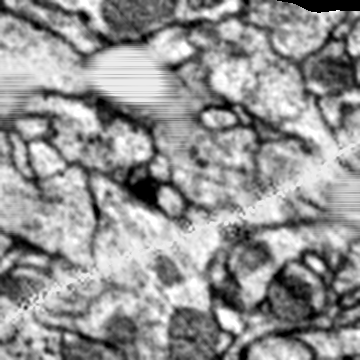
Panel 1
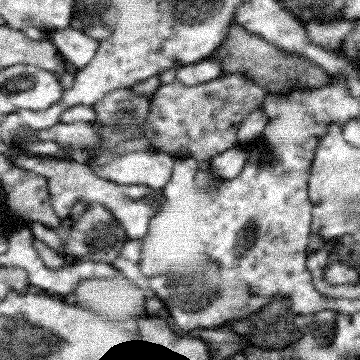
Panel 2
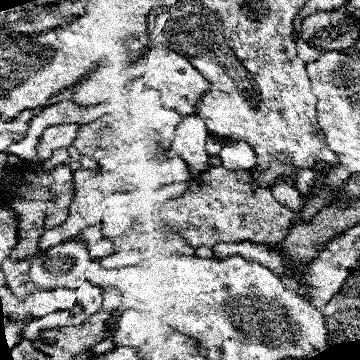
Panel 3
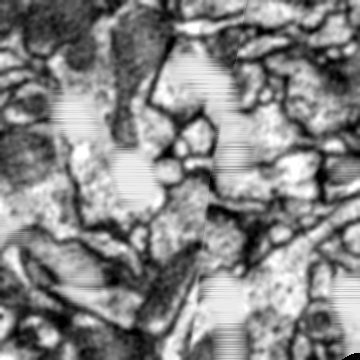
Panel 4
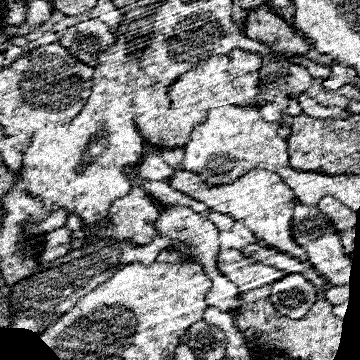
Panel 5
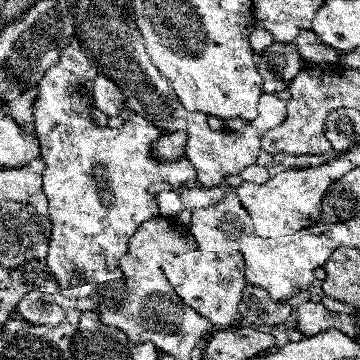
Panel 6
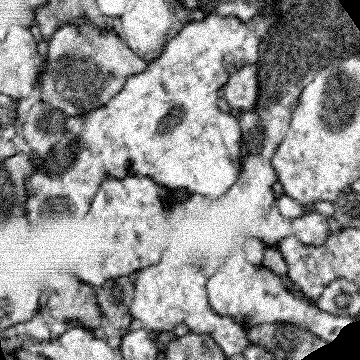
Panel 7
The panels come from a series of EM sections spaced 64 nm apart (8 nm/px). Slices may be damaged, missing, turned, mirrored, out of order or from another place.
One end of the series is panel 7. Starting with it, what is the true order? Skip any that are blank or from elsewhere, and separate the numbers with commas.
7, 6, 5, 4, 3, 2, 1

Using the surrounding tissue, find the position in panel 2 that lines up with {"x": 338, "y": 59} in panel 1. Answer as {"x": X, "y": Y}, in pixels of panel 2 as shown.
{"x": 85, "y": 2}

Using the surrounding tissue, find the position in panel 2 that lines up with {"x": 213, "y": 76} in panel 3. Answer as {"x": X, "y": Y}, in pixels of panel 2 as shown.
{"x": 218, "y": 249}

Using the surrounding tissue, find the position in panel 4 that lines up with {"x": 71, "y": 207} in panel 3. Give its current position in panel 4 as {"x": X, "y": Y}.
{"x": 301, "y": 131}

